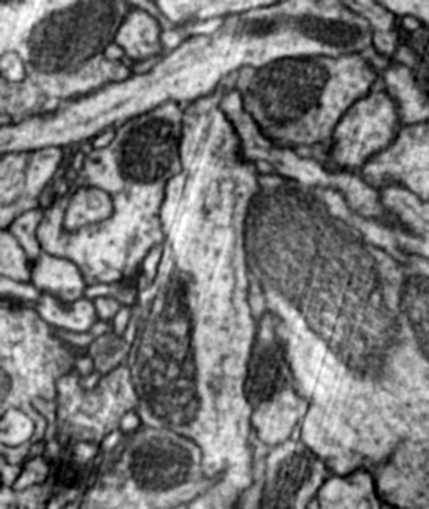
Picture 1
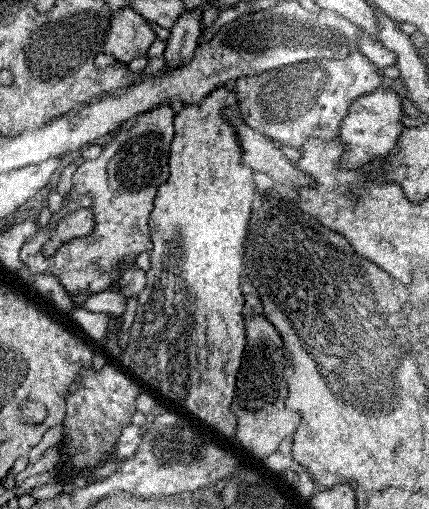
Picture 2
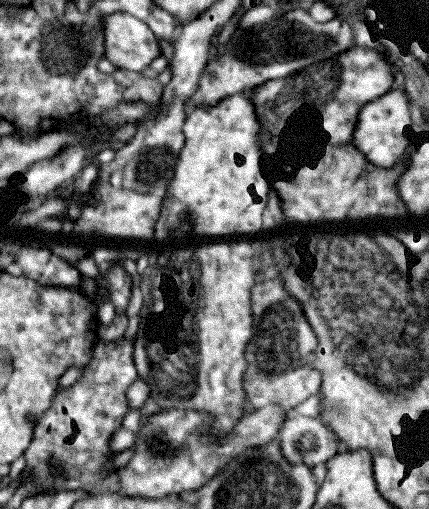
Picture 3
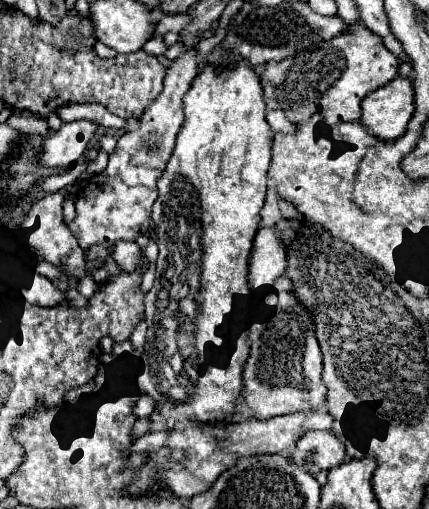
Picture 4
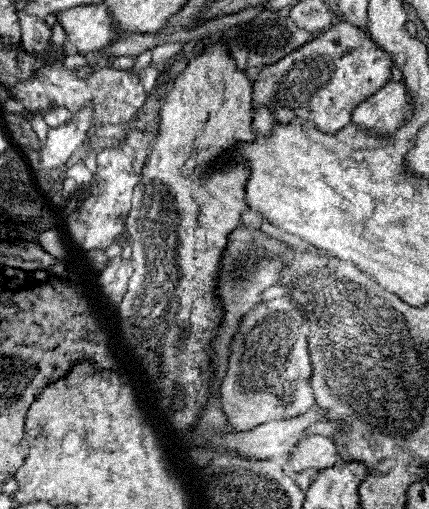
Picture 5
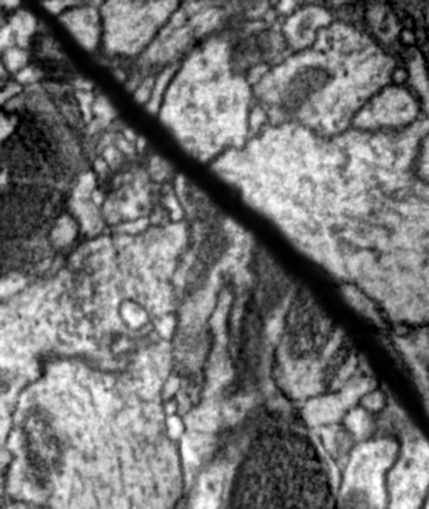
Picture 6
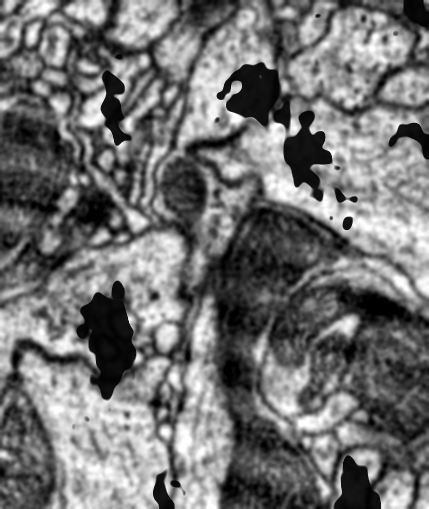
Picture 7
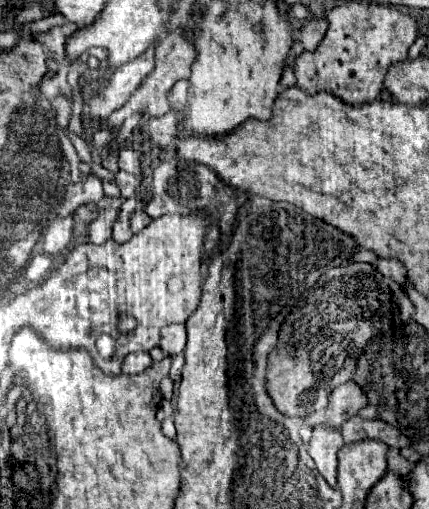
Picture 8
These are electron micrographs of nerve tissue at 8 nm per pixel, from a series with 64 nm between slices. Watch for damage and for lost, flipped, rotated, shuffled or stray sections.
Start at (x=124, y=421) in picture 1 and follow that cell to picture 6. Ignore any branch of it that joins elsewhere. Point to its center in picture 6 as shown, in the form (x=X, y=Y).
(x=171, y=386)

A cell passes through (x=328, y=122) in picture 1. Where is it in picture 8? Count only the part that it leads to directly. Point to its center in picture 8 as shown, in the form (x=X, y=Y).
(x=363, y=40)

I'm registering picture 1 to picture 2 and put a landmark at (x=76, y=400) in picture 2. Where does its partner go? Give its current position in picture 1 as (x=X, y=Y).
(x=62, y=416)

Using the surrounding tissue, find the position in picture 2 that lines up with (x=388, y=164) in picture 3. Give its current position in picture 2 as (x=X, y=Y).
(x=383, y=151)

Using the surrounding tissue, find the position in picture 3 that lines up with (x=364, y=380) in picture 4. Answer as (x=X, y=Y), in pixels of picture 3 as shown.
(x=364, y=359)

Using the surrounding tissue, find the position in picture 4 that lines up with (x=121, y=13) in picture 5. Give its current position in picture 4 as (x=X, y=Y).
(x=141, y=3)

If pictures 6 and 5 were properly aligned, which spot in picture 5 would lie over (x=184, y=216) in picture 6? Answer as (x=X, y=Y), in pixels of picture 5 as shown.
(x=139, y=245)

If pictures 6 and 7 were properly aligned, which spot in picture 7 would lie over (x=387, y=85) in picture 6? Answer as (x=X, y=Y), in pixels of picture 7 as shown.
(x=404, y=71)

